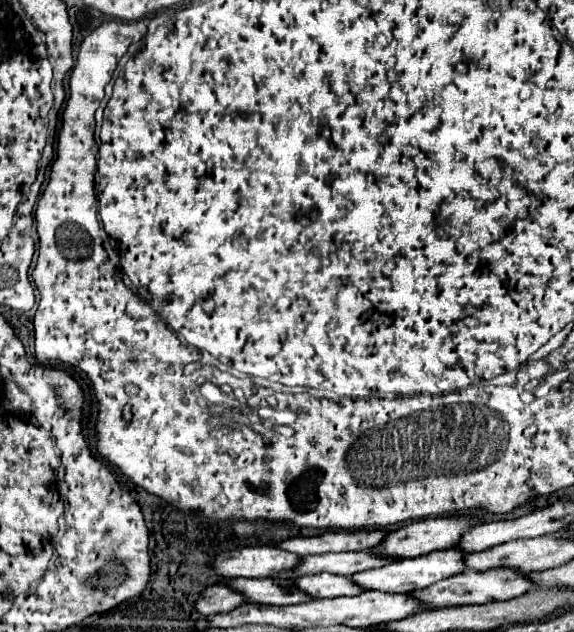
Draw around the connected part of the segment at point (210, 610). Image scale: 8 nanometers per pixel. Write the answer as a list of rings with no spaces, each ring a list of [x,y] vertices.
[[[218,584],[218,586],[208,586],[200,592],[200,596],[194,602],[194,610],[202,616],[208,616],[208,614],[230,612],[240,604],[244,604],[244,598],[240,594]]]

